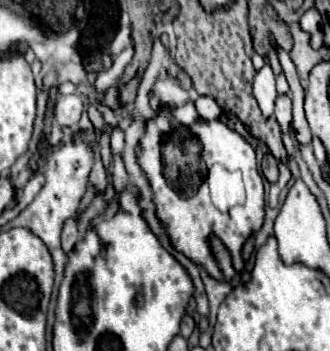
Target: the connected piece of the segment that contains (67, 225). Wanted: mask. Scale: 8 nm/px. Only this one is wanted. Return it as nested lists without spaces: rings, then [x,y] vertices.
[[[67,219],[63,223],[63,231],[61,231],[61,247],[65,253],[69,253],[77,243],[77,221],[75,219]]]

